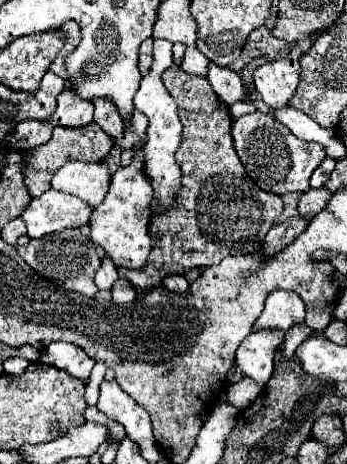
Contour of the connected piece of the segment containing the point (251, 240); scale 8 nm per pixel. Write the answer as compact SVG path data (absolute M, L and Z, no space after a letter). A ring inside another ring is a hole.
M178 65L164 71L162 81L178 103L178 115L184 125L182 143L176 149L176 161L182 169L182 189L174 205L150 221L150 231L156 241L146 265L142 269L118 267L118 275L124 279L126 273L144 271L148 267L184 275L190 267L210 267L230 255L254 253L266 229L278 221L284 207L278 195L262 191L246 175L232 145L228 105L216 97L210 83L204 77L184 73Z

